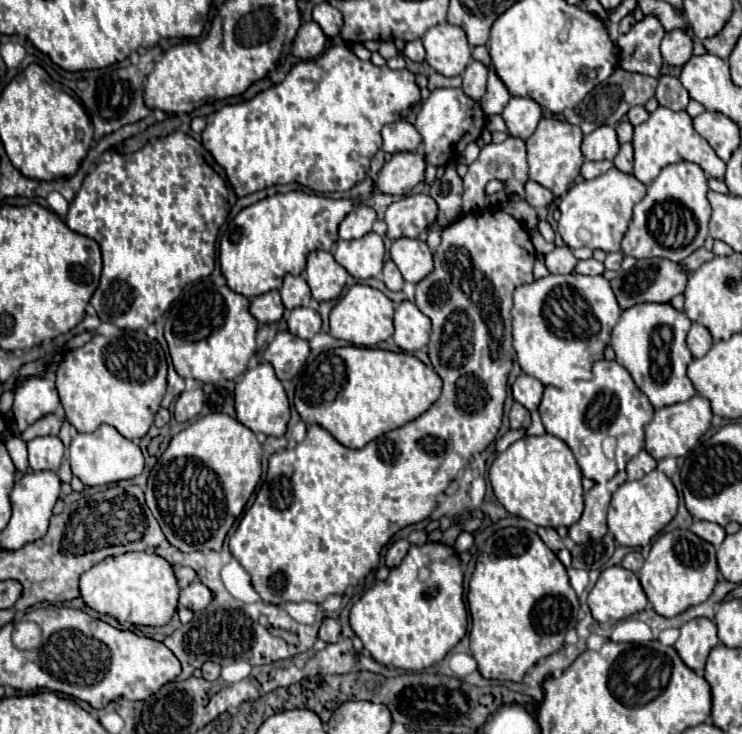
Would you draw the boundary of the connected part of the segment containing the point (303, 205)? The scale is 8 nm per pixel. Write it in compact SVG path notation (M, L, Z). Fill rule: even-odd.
M290 191L290 193L276 193L272 197L264 197L262 201L242 209L228 225L226 233L220 239L220 269L226 277L226 283L232 291L244 297L256 297L268 293L272 289L280 289L284 275L300 275L306 267L306 257L314 249L328 251L332 243L338 241L338 225L354 207L350 199L328 199L320 195L308 195L304 191Z

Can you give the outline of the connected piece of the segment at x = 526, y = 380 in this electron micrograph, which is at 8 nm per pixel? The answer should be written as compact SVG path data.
M522 373L522 375L514 381L514 385L512 385L514 399L516 399L520 405L524 405L528 411L538 409L538 405L540 405L540 401L542 401L542 391L544 391L544 385L542 385L538 379L534 379L534 377L526 375L526 373Z

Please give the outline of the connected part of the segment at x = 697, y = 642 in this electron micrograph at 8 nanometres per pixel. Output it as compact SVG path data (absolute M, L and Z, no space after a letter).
M698 617L680 627L680 637L678 637L674 649L678 651L682 661L692 671L702 675L706 657L708 657L710 649L716 645L718 645L716 625L706 617Z

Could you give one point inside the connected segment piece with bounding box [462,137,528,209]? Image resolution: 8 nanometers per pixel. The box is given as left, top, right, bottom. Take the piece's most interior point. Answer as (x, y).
(507, 160)

